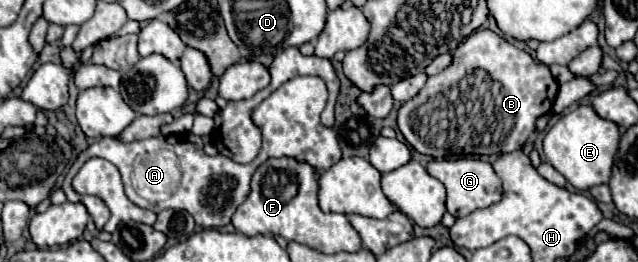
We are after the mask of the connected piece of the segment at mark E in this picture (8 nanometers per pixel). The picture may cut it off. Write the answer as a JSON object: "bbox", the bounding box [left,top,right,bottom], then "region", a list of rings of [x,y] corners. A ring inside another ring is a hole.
{"bbox":[544,106,620,190],"region":[[[578,106],[564,114],[544,136],[544,154],[546,160],[576,188],[588,190],[596,184],[608,184],[612,174],[612,164],[618,152],[620,132],[618,126],[600,118],[592,106]]]}

